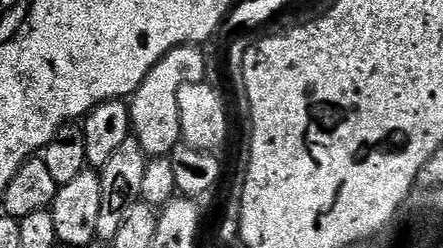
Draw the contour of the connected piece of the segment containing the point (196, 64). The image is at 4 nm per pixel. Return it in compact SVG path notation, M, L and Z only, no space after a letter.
M197 45L177 46L168 52L148 72L148 76L129 99L130 125L133 137L138 139L140 148L147 159L167 157L182 142L180 104L177 93L186 84L203 81L208 74L208 58L201 54Z

